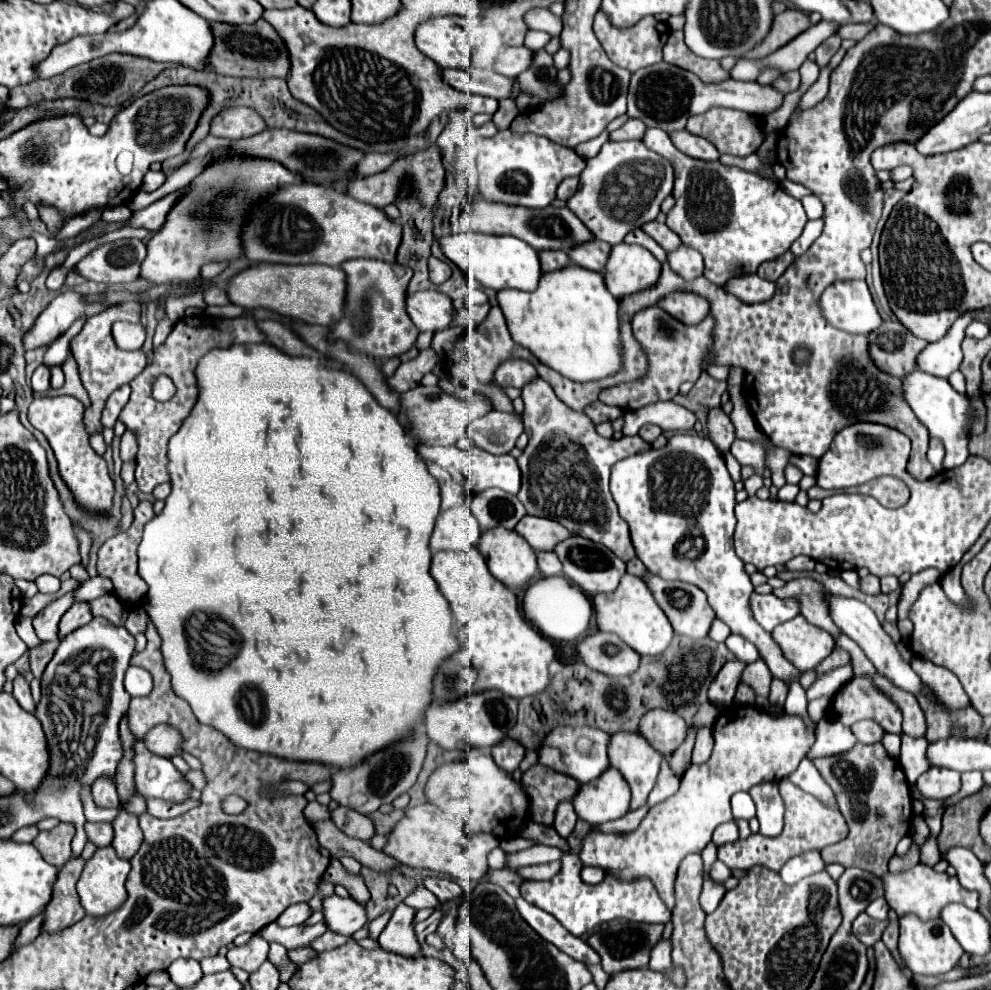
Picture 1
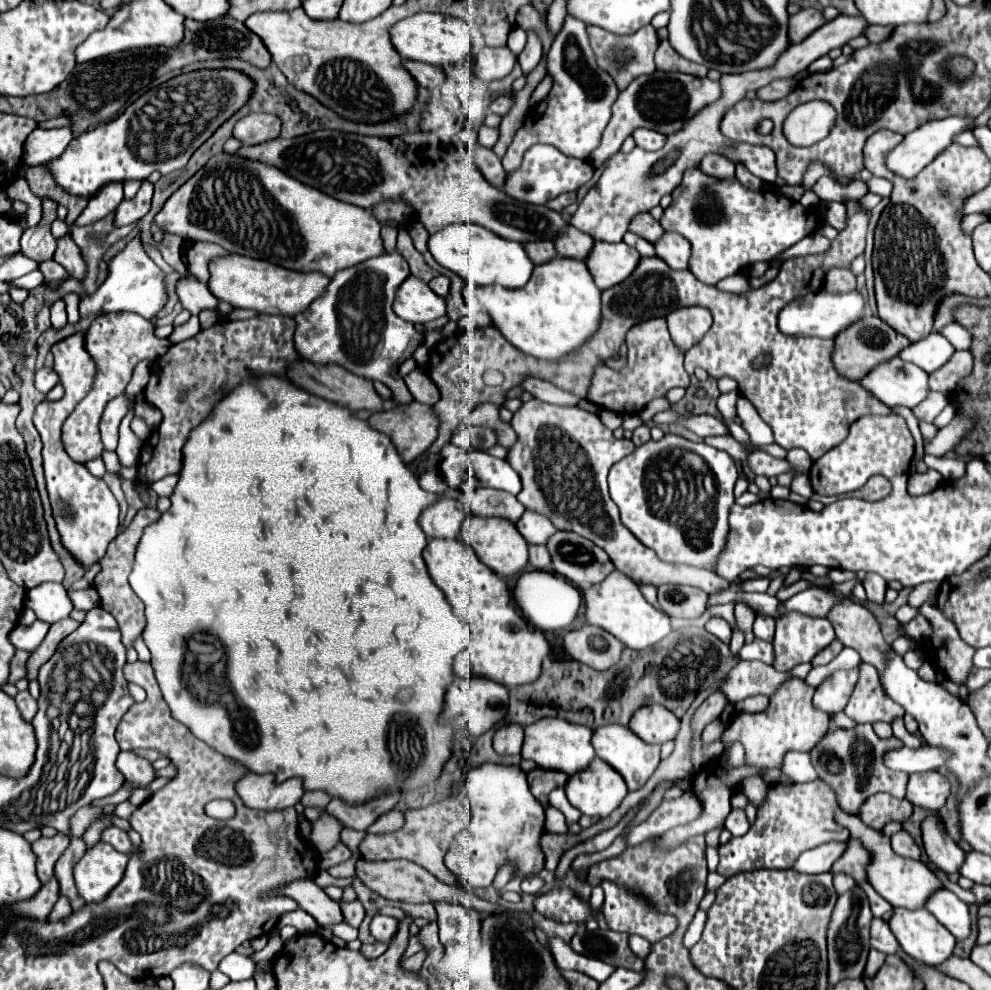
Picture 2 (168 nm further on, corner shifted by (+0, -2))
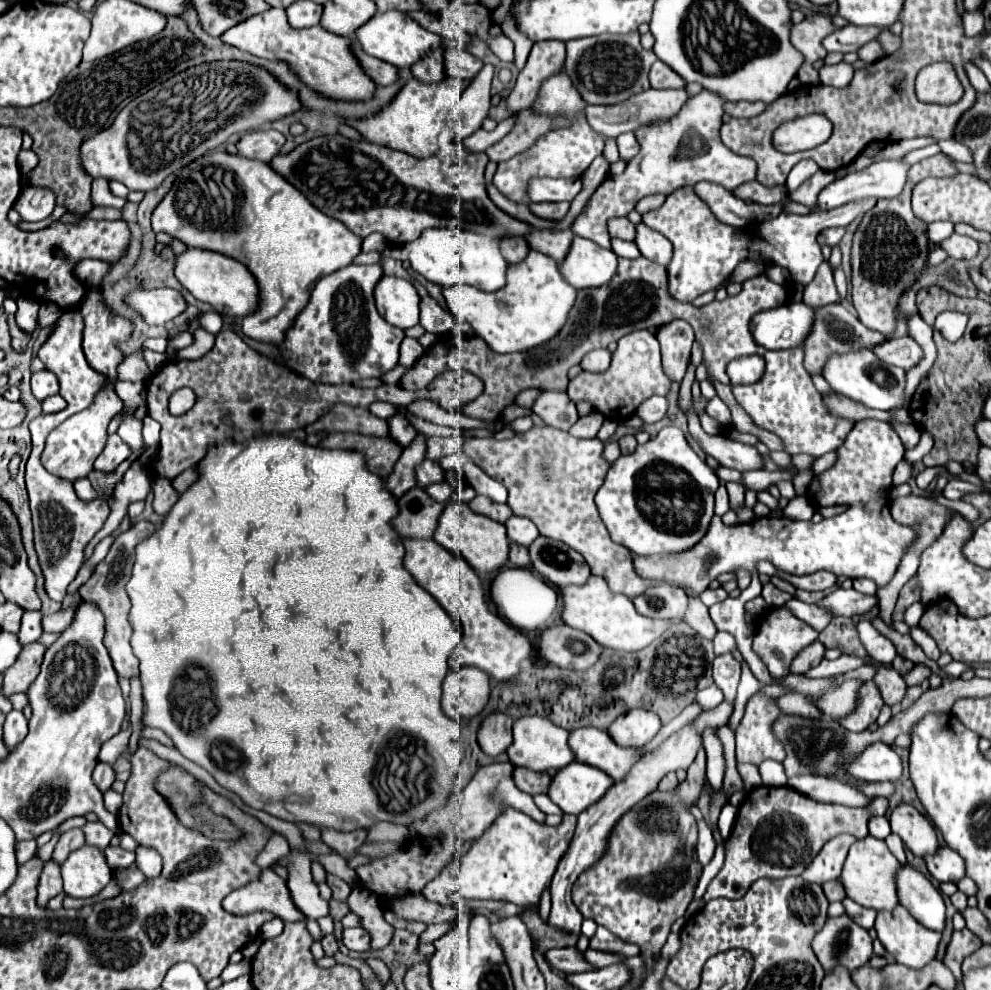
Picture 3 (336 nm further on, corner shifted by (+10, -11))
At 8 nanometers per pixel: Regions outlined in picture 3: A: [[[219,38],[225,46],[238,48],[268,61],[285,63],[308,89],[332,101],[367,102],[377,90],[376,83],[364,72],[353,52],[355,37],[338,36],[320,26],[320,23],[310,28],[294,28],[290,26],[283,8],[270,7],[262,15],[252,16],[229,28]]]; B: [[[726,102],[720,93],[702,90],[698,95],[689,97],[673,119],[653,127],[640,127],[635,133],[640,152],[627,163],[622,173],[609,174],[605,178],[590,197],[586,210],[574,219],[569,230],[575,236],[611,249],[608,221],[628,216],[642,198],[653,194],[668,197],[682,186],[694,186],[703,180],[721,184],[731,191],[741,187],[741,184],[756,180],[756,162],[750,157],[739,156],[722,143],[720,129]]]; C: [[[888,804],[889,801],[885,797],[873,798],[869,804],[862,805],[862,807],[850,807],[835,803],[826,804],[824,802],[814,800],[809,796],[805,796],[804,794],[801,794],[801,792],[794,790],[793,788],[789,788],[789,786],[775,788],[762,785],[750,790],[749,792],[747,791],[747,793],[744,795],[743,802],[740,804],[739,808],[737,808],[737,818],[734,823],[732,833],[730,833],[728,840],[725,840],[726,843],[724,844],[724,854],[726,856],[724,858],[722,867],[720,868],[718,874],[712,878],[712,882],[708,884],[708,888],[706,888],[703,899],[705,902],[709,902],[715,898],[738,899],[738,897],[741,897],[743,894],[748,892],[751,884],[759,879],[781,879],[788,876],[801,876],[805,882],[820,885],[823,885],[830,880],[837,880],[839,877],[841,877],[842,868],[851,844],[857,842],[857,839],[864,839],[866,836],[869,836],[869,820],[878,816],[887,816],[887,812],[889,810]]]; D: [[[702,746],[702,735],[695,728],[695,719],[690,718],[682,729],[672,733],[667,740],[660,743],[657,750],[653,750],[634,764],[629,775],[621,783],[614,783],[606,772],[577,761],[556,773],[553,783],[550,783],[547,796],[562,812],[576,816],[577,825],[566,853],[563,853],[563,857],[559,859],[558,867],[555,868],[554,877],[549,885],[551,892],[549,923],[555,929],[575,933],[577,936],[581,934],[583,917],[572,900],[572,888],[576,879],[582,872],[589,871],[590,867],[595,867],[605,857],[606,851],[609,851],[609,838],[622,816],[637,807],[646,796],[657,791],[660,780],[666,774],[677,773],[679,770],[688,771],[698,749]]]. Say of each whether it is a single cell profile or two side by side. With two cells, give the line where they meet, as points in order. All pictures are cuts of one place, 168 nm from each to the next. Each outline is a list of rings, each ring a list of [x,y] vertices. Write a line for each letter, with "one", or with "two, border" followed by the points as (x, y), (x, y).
A: one
B: one
C: two, border (856, 839), (849, 833), (836, 835), (817, 852), (800, 875)
D: two, border (614, 785), (597, 802), (576, 816)

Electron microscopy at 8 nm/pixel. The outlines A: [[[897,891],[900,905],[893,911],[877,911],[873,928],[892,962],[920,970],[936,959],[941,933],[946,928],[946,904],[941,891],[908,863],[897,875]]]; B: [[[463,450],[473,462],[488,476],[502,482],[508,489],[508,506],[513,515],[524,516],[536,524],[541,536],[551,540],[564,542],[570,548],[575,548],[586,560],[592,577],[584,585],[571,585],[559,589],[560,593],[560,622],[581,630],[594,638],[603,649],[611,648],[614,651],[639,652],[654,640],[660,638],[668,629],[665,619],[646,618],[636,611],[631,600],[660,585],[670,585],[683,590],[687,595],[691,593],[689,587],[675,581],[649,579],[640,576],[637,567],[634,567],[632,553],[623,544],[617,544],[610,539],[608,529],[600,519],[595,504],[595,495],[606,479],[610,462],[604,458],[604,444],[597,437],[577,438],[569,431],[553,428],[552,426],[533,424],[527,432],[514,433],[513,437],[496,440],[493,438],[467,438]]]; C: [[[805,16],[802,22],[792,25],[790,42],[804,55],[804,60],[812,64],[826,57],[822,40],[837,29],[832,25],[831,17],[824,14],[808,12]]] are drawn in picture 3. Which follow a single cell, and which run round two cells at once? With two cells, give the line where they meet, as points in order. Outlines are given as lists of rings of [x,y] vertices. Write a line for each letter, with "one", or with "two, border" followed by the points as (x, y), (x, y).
A: two, border (900, 905), (917, 921), (940, 933)
B: two, border (593, 576), (599, 575), (612, 591), (623, 594), (630, 601)
C: one

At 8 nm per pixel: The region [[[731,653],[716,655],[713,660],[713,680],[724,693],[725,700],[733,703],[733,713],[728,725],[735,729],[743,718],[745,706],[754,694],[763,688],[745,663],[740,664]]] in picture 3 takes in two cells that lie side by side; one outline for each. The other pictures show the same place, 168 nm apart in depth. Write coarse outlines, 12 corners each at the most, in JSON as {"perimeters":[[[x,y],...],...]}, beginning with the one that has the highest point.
{"perimeters":[[[731,653],[716,655],[713,680],[735,703],[741,664]],[[742,663],[734,710],[728,721],[738,727],[748,700],[764,684]]]}

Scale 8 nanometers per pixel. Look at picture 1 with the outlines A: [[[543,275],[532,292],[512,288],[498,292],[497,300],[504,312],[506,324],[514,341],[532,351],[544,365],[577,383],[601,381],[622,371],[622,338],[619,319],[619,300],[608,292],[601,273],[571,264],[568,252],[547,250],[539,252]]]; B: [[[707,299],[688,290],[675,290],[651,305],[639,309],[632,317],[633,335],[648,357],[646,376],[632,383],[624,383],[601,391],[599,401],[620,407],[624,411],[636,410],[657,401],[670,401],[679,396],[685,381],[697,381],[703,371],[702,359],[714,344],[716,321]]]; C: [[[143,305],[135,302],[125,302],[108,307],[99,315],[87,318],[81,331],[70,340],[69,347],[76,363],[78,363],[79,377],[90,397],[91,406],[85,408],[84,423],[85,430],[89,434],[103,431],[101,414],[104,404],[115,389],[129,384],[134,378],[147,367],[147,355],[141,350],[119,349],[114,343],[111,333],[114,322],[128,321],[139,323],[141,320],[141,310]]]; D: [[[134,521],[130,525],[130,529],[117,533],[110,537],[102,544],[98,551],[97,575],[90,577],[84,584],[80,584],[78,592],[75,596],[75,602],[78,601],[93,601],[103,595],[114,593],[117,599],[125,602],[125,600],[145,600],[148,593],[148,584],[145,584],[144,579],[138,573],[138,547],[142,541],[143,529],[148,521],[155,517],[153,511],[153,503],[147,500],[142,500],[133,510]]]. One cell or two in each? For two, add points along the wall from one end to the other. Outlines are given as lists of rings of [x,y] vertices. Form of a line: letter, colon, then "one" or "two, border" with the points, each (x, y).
A: two, border (571, 264), (552, 272), (543, 273)
B: two, border (657, 303), (686, 324), (697, 323), (709, 312)
C: one
D: two, border (98, 574), (106, 576), (111, 581), (114, 592)

